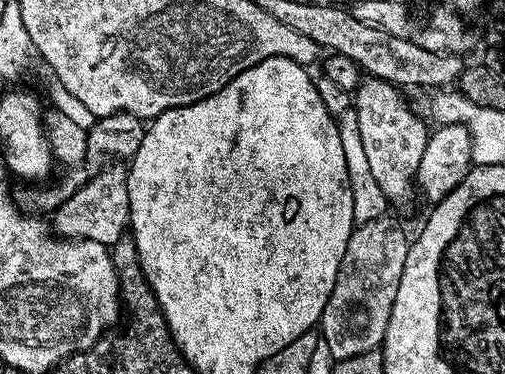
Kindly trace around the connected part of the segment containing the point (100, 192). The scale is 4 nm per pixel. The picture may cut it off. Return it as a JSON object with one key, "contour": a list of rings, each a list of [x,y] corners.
{"contour":[[[109,163],[94,172],[86,185],[79,186],[73,194],[70,192],[65,201],[57,206],[52,214],[53,225],[58,229],[56,232],[65,239],[94,241],[106,247],[113,246],[120,237],[126,236],[131,225],[127,195],[128,178],[126,166],[121,163]]]}

